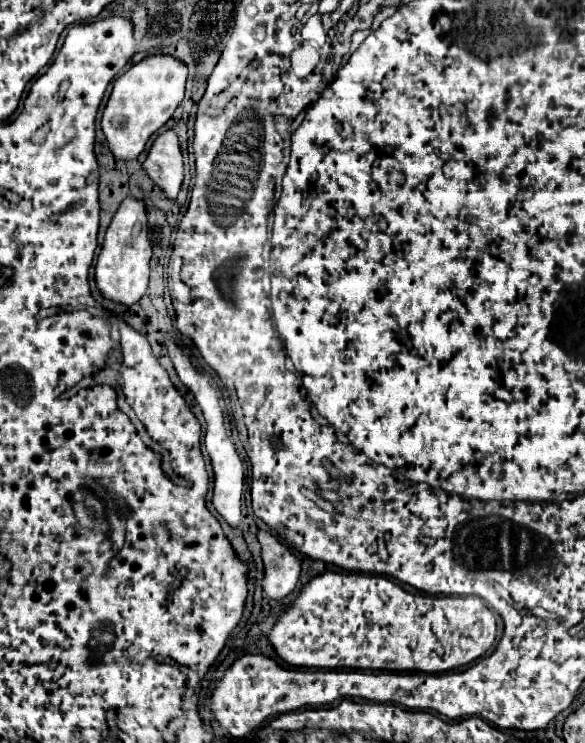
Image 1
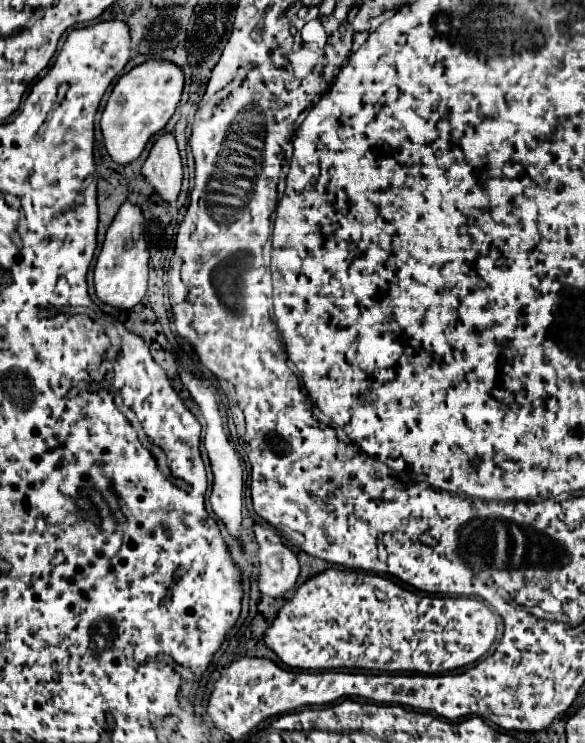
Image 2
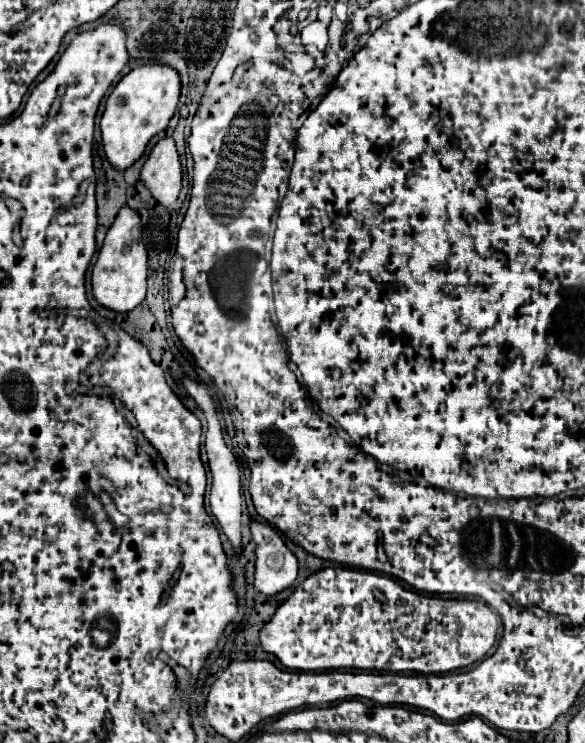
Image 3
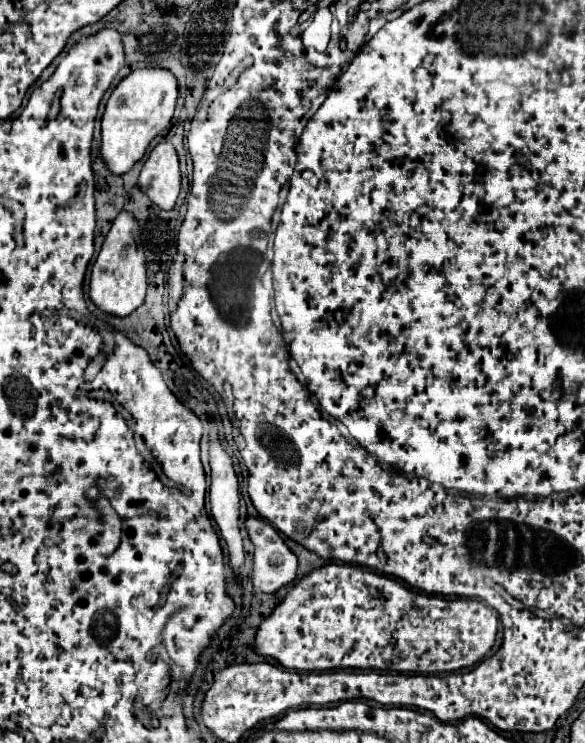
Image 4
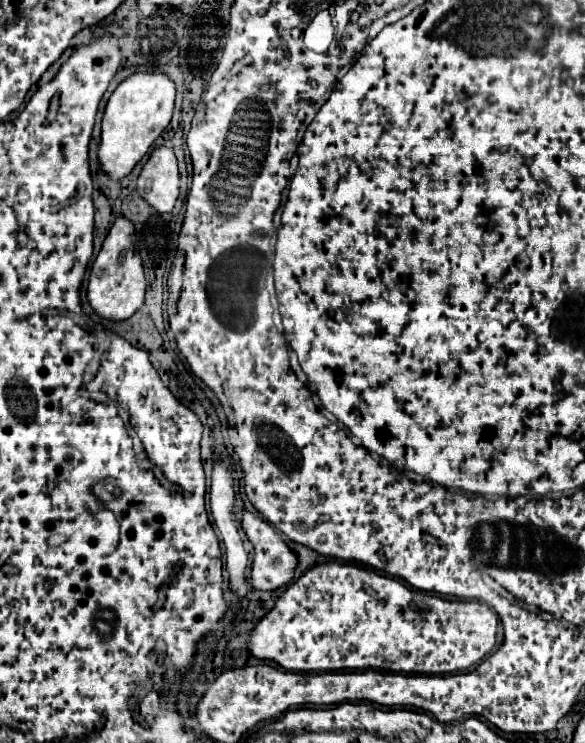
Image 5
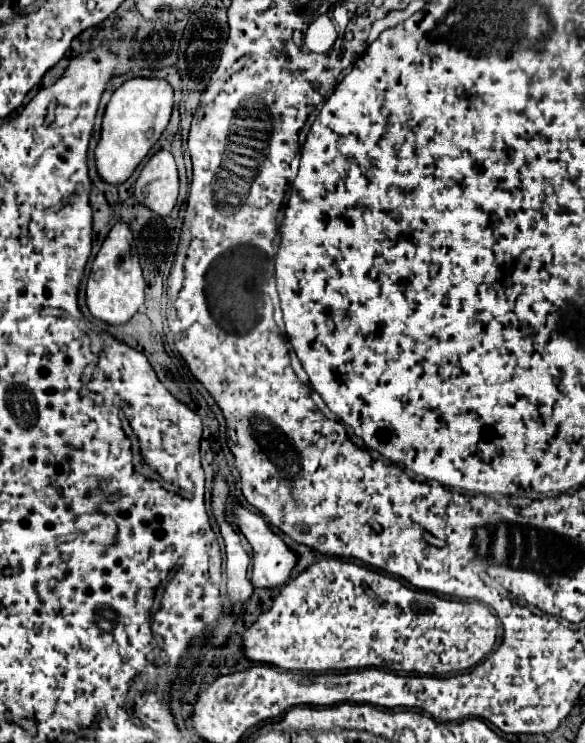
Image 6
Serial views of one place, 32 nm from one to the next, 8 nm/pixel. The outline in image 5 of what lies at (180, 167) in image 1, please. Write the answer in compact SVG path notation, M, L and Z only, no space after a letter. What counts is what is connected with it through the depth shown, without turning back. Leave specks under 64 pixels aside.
M170 146L156 148L138 176L136 192L156 212L166 214L172 212L176 204L178 186L180 186L180 174L178 174L178 162L172 148Z

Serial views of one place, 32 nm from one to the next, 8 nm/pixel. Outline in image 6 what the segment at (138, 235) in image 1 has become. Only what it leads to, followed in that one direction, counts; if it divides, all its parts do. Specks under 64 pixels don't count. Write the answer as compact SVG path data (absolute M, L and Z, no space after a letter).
M118 222L106 236L100 252L92 262L92 270L86 284L86 306L90 314L106 324L126 324L144 304L144 276L140 262L130 254L132 232L126 224Z

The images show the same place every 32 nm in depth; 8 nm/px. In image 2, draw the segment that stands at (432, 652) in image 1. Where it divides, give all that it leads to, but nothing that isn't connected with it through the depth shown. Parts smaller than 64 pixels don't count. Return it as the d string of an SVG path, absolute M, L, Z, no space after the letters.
M328 568L308 578L296 594L278 610L272 624L262 634L282 664L294 670L386 670L386 672L422 672L444 674L480 660L496 640L496 614L480 598L444 598L418 596L402 590L388 576L358 570Z

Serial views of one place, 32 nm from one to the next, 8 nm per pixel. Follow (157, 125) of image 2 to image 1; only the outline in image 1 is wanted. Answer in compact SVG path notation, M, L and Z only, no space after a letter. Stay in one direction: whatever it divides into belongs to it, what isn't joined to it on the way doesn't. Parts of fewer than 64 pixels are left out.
M148 56L142 62L134 64L114 82L100 124L108 148L116 160L128 162L138 158L148 138L156 134L172 118L174 110L182 102L186 78L188 78L186 64L182 64L174 56Z

